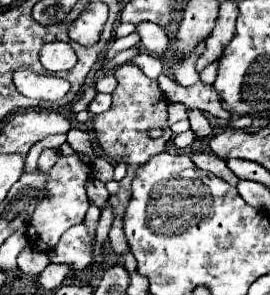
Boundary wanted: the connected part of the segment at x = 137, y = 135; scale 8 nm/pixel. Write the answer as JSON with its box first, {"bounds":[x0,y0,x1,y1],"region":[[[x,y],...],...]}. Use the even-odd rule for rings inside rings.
{"bounds":[93,64,172,166],"region":[[[123,64],[123,66],[119,66],[119,68],[115,68],[113,74],[115,74],[115,78],[117,78],[117,82],[119,82],[117,88],[113,90],[113,104],[111,104],[111,108],[109,108],[107,112],[97,114],[97,116],[93,118],[93,132],[95,132],[97,144],[101,146],[101,150],[103,150],[111,160],[115,160],[115,162],[121,162],[121,160],[123,160],[127,166],[141,166],[141,164],[145,164],[151,156],[161,154],[161,152],[165,150],[165,144],[167,144],[168,140],[172,137],[171,129],[165,126],[165,124],[167,124],[167,98],[165,98],[165,94],[161,92],[157,80],[147,78],[147,76],[145,76],[137,66],[133,66],[133,64]],[[149,126],[165,126],[165,134],[163,134],[161,138],[157,138],[157,140],[151,140],[151,138],[147,136]]]}

